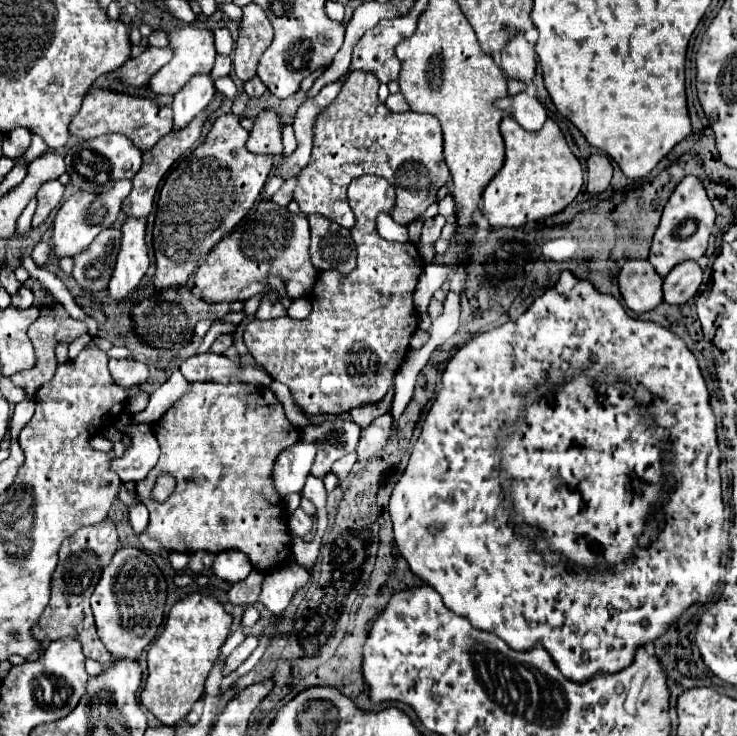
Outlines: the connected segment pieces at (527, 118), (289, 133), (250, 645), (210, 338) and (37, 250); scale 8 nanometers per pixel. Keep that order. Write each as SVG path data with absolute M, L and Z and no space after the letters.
M521 92L517 96L499 98L495 106L503 110L507 116L515 118L525 130L539 130L543 122L547 120L547 112L541 106L541 102L527 92Z
M289 126L287 130L283 130L283 156L291 156L295 152L295 134L293 128Z
M247 636L245 638L245 642L241 642L231 654L229 654L229 658L225 660L225 664L223 664L223 676L229 676L233 670L237 670L249 656L251 656L251 652L257 648L257 638L255 636Z
M220 319L213 321L208 333L205 335L203 342L200 344L197 353L207 352L213 342L221 335L232 334L236 330L236 326Z
M41 240L41 242L33 248L33 252L31 252L31 256L33 256L33 260L35 260L37 266L45 264L45 262L49 260L49 254L51 254L51 244L45 242L45 240Z

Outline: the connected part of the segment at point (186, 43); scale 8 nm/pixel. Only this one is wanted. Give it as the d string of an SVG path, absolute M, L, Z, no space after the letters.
M167 24L167 26L157 26L157 30L167 28L167 36L169 36L169 48L173 50L173 58L161 68L157 70L151 80L147 82L147 86L151 88L151 92L155 94L177 94L195 74L201 72L209 72L213 68L215 62L215 44L213 44L213 34L207 28L197 28L197 26L185 26L185 24Z

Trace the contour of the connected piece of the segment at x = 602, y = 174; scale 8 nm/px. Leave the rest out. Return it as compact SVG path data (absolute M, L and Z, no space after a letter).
M593 154L587 160L587 192L591 194L603 192L611 182L611 174L613 174L613 166L609 158L601 154Z

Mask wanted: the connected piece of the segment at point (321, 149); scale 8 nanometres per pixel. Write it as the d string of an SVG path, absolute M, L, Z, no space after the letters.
M353 70L341 86L337 98L325 106L313 126L313 152L311 162L299 172L299 182L293 190L293 200L303 214L321 214L343 228L353 228L355 216L347 202L347 186L351 180L363 174L375 174L385 178L395 188L395 208L391 218L403 226L411 224L419 214L423 214L433 202L437 202L437 192L449 180L449 168L443 158L443 134L439 120L429 114L415 112L389 112L385 104L377 98L379 80L369 72Z

